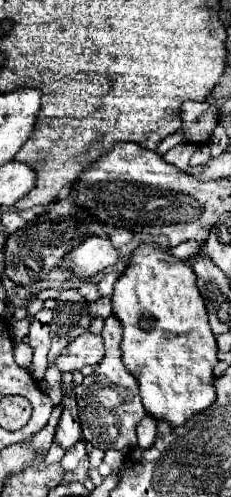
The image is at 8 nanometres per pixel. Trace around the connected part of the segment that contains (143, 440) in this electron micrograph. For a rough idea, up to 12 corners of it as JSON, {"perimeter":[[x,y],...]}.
{"perimeter":[[150,415],[140,421],[138,447],[150,449],[156,437],[156,421]]}

